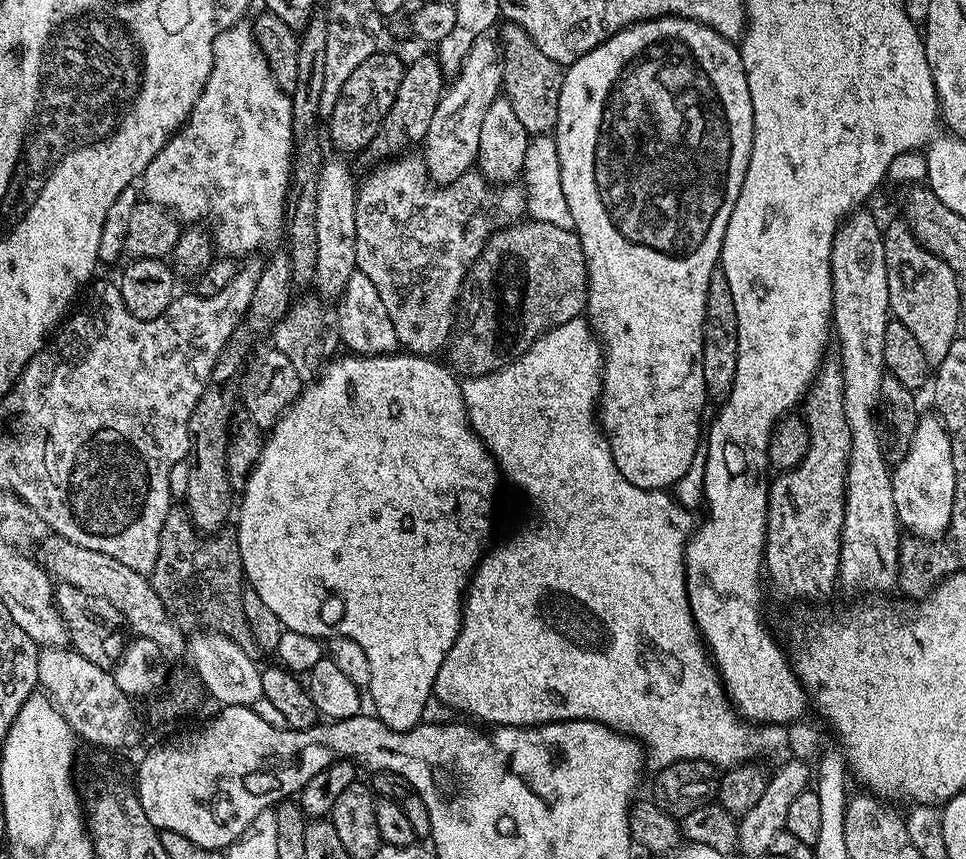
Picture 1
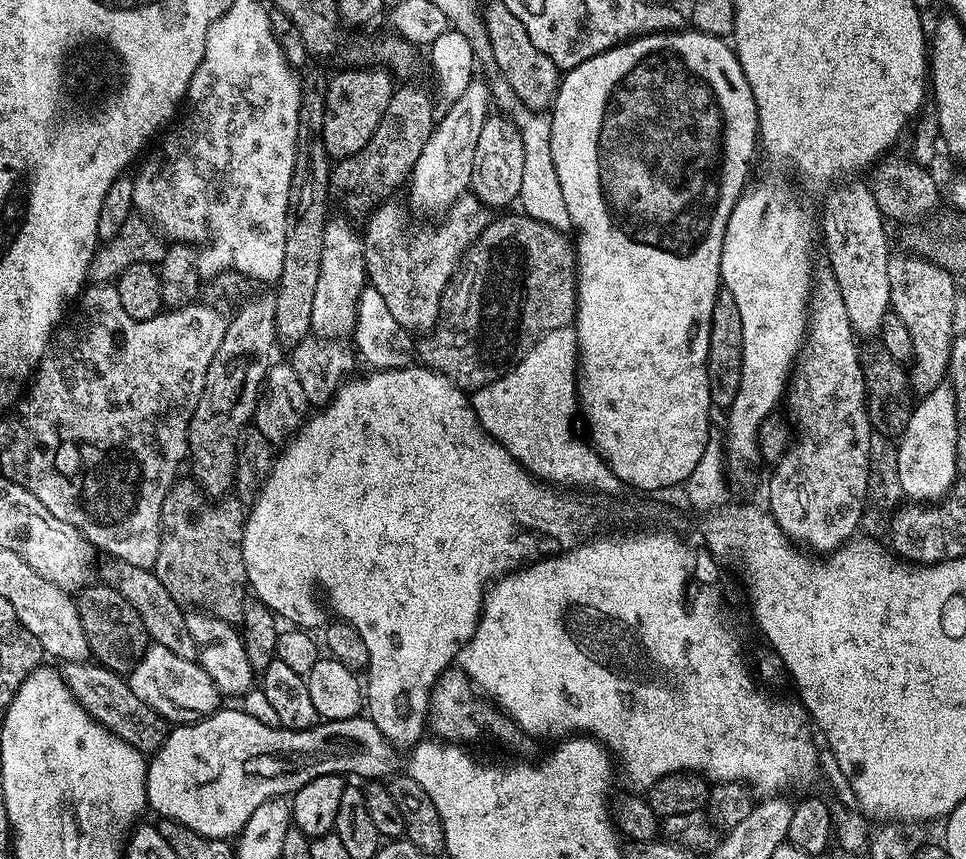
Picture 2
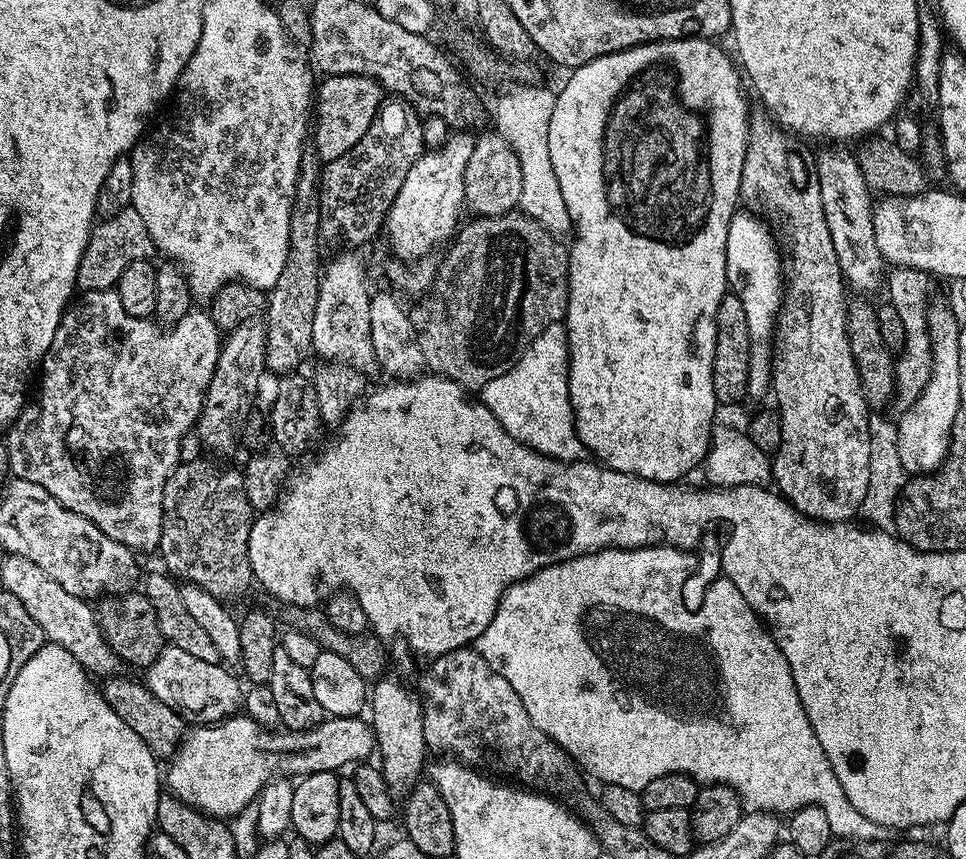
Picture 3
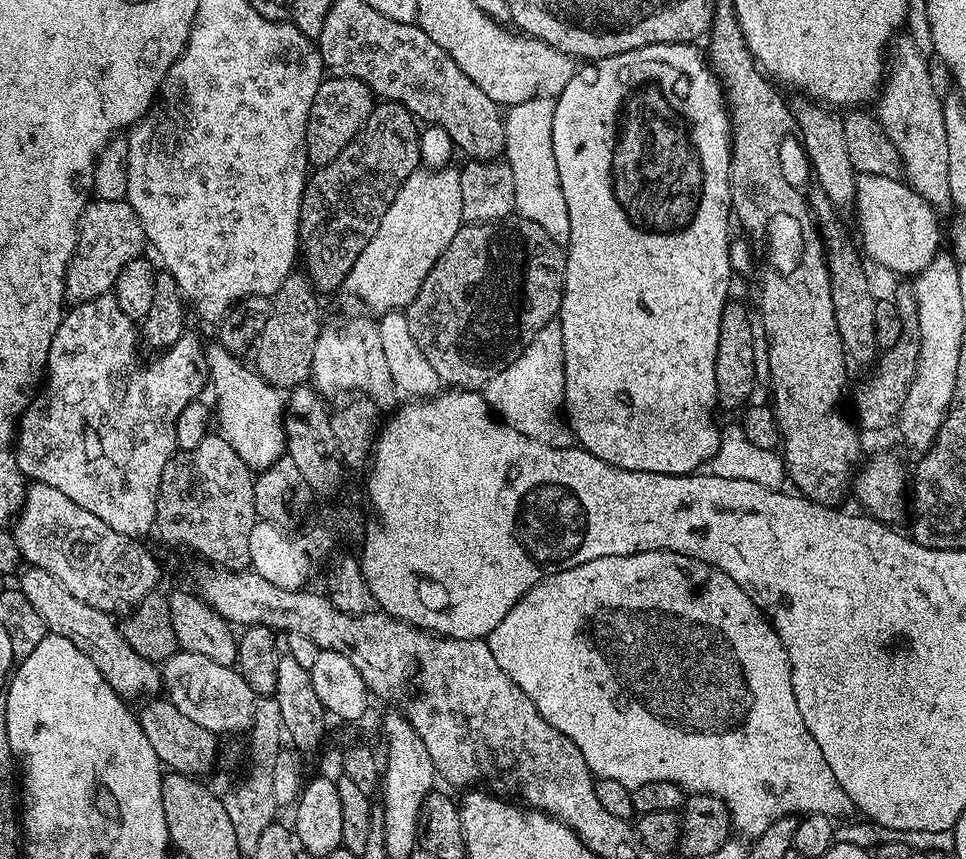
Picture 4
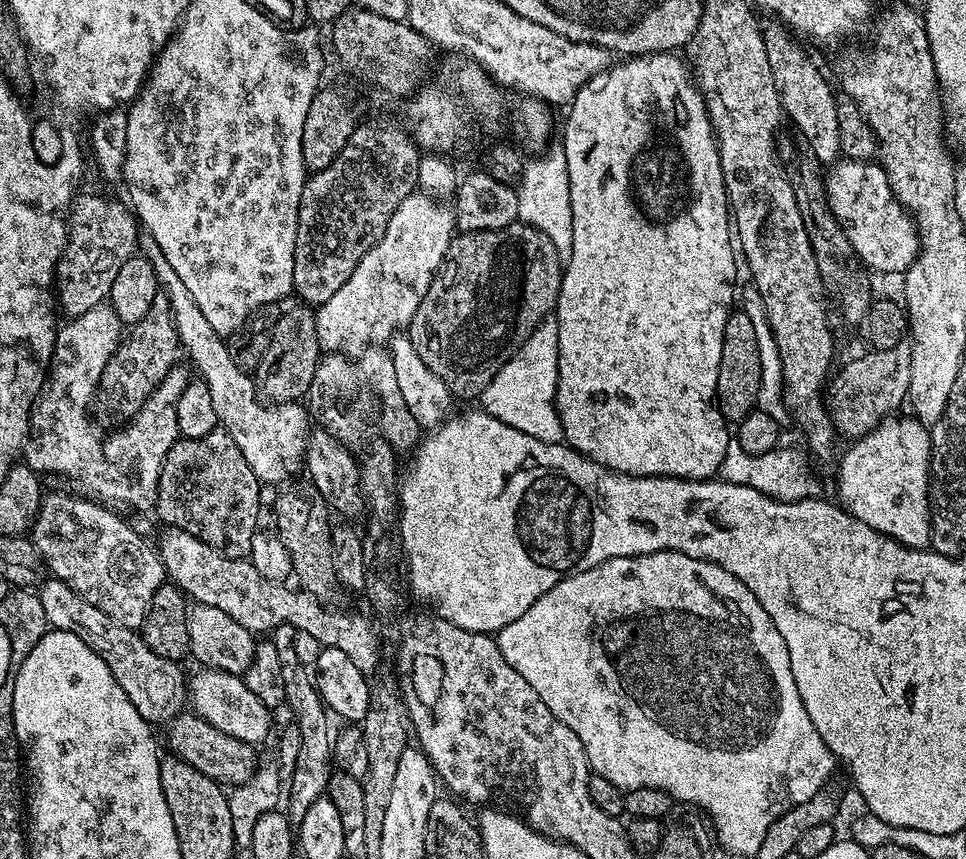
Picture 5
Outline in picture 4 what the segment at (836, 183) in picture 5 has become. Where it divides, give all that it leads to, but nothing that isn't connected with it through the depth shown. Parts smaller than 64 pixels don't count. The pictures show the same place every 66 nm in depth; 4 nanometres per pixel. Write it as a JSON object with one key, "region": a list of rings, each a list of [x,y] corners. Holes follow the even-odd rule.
{"region":[[[857,175],[855,208],[856,220],[860,223],[859,243],[862,245],[863,255],[869,261],[872,259],[874,263],[881,264],[886,271],[897,272],[898,275],[909,278],[915,277],[926,266],[930,266],[930,262],[941,251],[940,224],[936,221],[937,209],[927,204],[903,179]]]}

